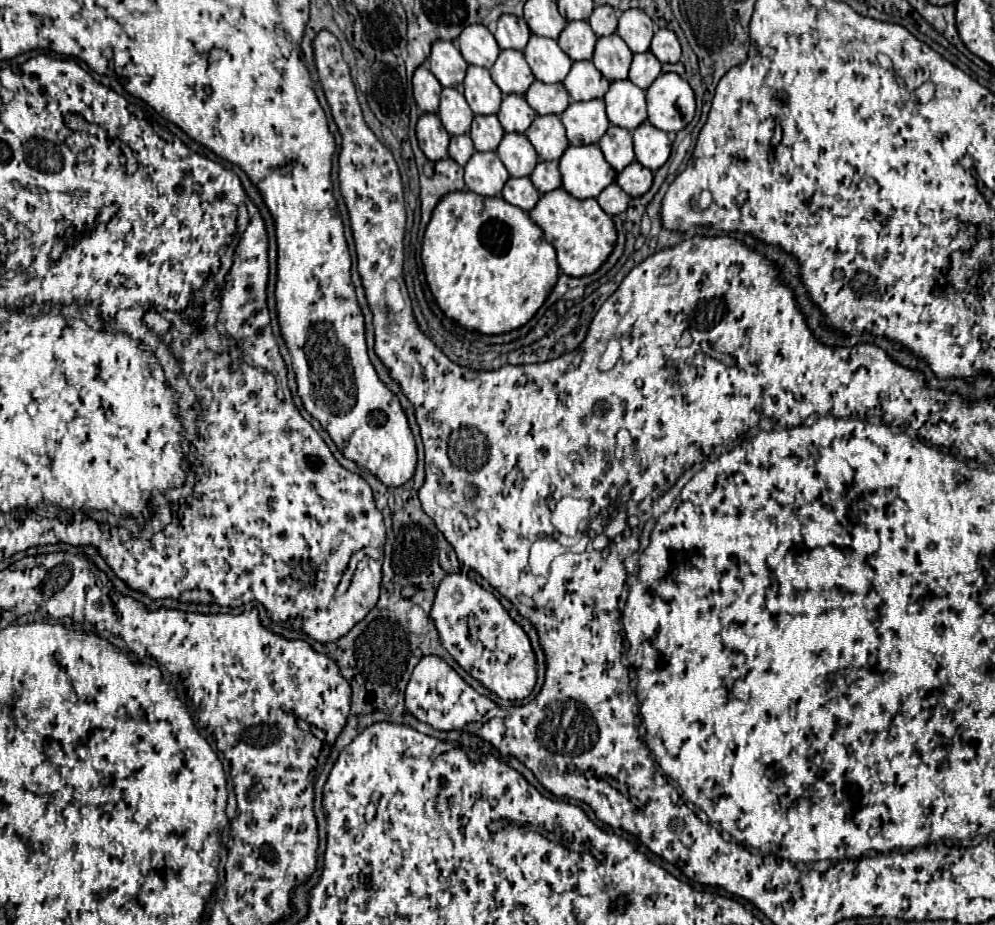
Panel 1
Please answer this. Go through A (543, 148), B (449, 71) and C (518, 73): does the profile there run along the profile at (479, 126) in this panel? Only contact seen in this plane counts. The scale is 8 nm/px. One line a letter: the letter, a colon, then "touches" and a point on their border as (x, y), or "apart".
A: apart
B: apart
C: apart

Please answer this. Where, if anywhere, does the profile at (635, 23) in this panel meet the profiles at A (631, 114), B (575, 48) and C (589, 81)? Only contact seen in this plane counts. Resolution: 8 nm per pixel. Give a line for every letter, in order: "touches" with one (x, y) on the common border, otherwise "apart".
A: apart
B: apart
C: apart

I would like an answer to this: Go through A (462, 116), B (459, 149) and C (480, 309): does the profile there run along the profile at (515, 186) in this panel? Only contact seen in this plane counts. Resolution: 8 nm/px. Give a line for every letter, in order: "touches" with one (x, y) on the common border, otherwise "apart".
A: apart
B: apart
C: touches (513, 205)

